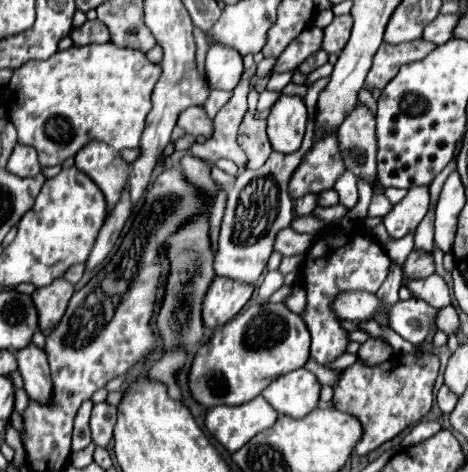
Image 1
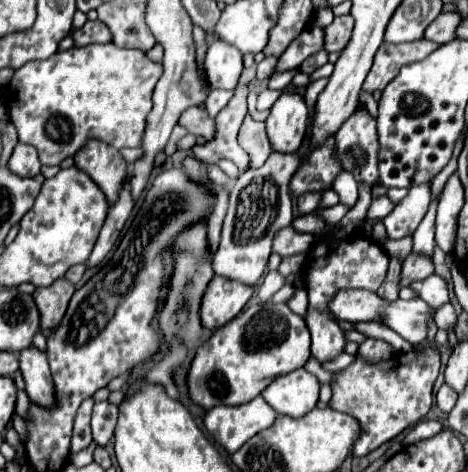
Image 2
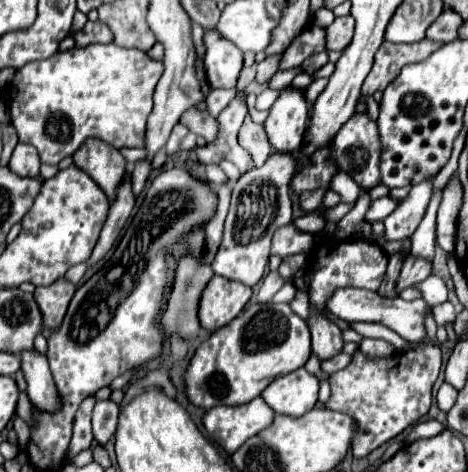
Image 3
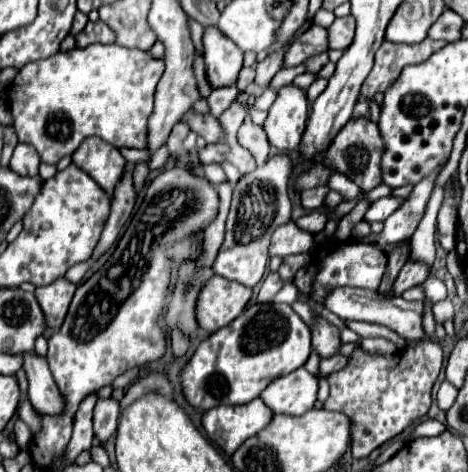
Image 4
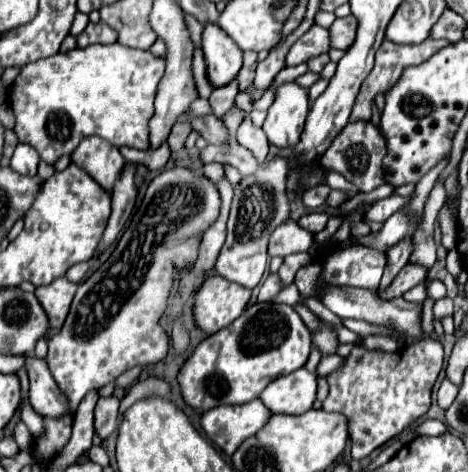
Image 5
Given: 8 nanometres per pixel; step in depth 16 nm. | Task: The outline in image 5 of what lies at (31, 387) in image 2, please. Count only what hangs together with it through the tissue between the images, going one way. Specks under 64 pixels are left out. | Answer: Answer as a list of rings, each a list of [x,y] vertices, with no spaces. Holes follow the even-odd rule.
[[[26,356],[26,372],[28,372],[28,380],[30,380],[30,404],[32,408],[40,414],[40,416],[62,416],[68,406],[66,406],[66,396],[58,390],[48,364],[44,358],[36,358],[36,356]]]

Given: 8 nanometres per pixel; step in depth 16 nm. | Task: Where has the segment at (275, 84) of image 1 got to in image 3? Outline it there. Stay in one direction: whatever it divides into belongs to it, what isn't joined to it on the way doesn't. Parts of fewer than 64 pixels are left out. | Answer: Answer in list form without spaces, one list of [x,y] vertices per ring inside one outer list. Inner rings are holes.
[[[294,68],[294,70],[284,70],[284,72],[276,72],[274,78],[270,80],[270,88],[274,90],[280,90],[280,88],[286,88],[286,84],[292,84],[292,78],[302,72],[302,68]]]

